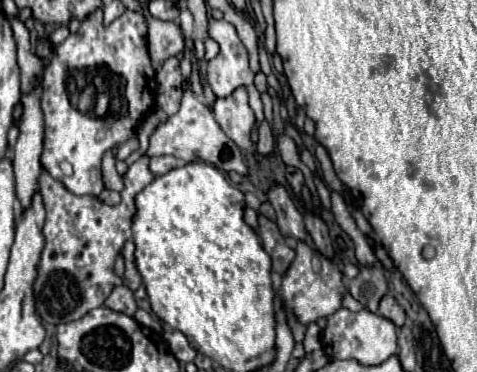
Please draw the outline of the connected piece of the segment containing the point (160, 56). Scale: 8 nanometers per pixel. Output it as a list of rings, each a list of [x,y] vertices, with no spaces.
[[[148,16],[148,50],[154,70],[180,52],[184,52],[184,30],[178,22],[166,22]]]

